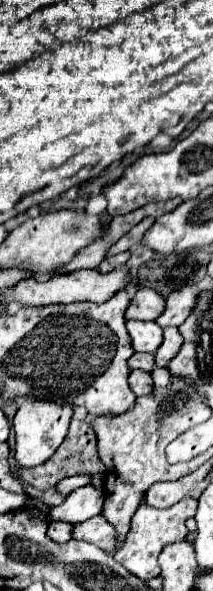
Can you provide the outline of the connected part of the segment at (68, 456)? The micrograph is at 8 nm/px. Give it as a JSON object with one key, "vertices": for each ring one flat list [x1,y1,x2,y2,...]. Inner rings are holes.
{"vertices":[[72,419,64,443,56,449,56,452,48,461,44,461,42,465,36,465,36,467,18,467,18,471,16,471,16,475,24,483,32,485,38,491,48,491,62,477,80,475,80,473,104,473,104,463,98,457,98,451,96,451,96,435,94,435,92,427,86,421,78,421,78,419]]}

